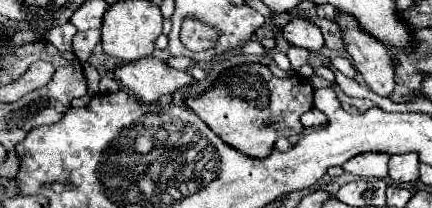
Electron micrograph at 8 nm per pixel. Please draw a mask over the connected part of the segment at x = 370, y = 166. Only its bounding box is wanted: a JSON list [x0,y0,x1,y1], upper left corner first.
[342,153,388,177]

